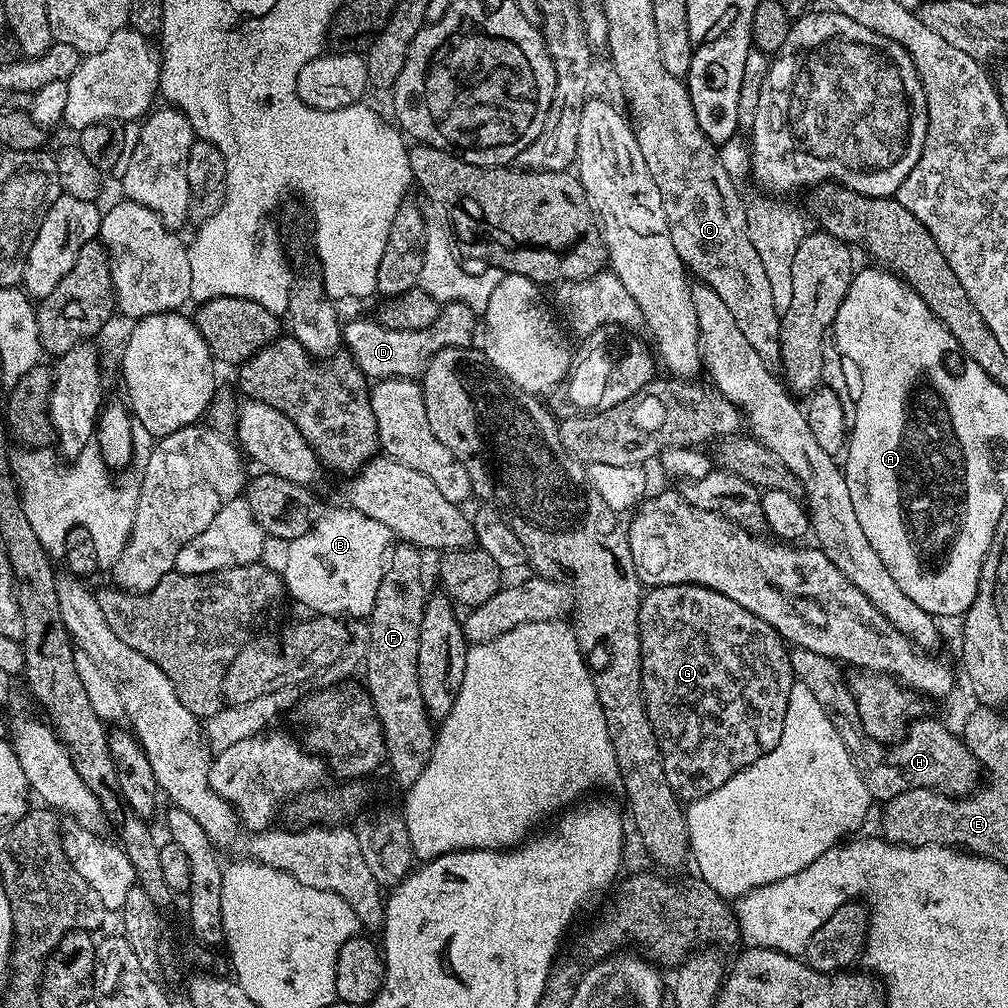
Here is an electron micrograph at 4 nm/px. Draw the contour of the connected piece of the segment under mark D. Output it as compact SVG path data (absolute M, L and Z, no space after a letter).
M463 302L445 303L434 322L422 330L390 330L378 320L372 320L352 320L342 328L342 344L347 355L372 380L421 377L434 354L444 348L471 343L474 328L478 326L475 312Z

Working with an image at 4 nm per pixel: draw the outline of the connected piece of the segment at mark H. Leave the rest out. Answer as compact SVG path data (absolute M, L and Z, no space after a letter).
M796 648L791 653L792 675L806 690L818 698L825 712L830 716L833 727L840 734L840 742L848 747L848 753L856 761L864 775L866 790L873 801L887 802L900 792L911 788L930 788L944 792L947 796L964 798L981 783L982 769L959 735L956 736L944 724L929 718L917 718L908 726L907 733L899 744L882 746L877 740L864 735L859 723L858 706L852 693L848 690L848 682L841 665L828 656L814 654L805 648Z

